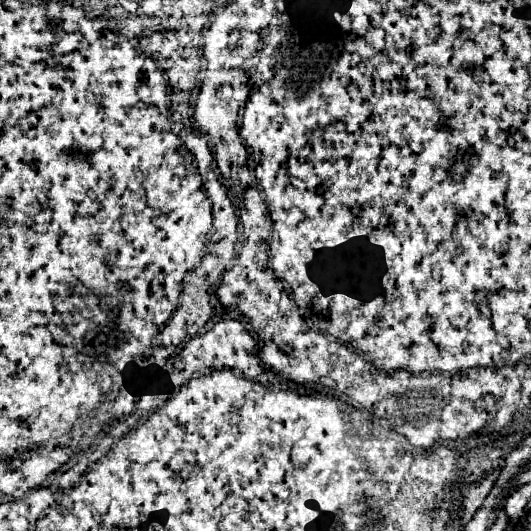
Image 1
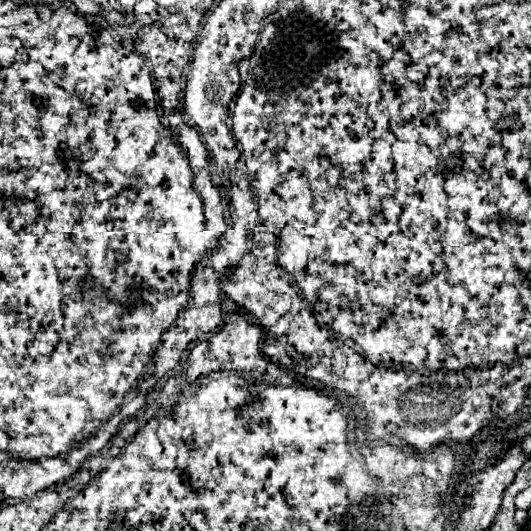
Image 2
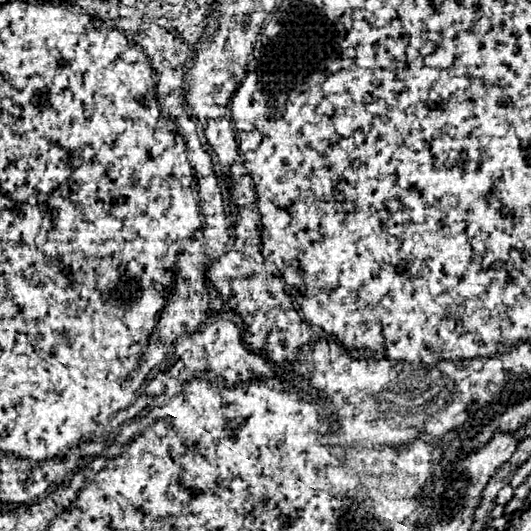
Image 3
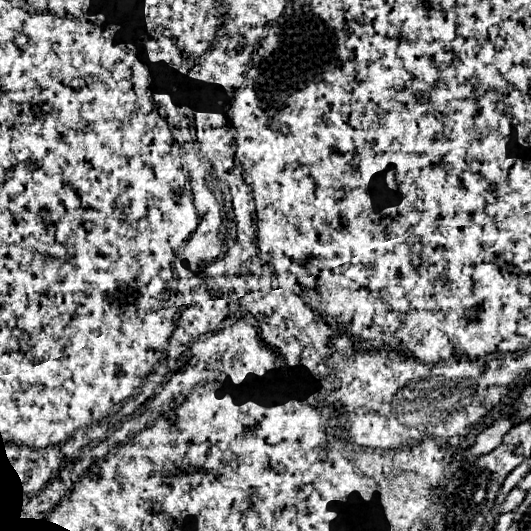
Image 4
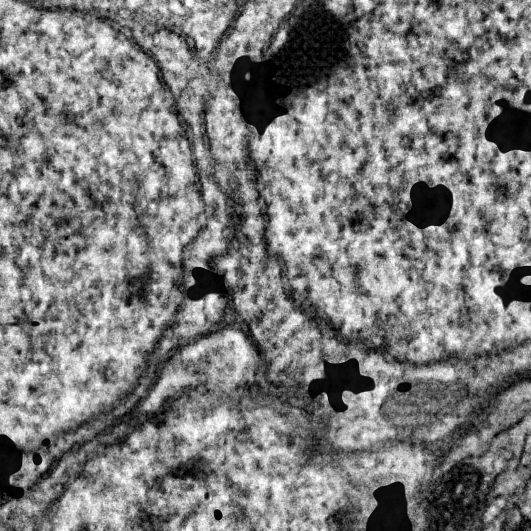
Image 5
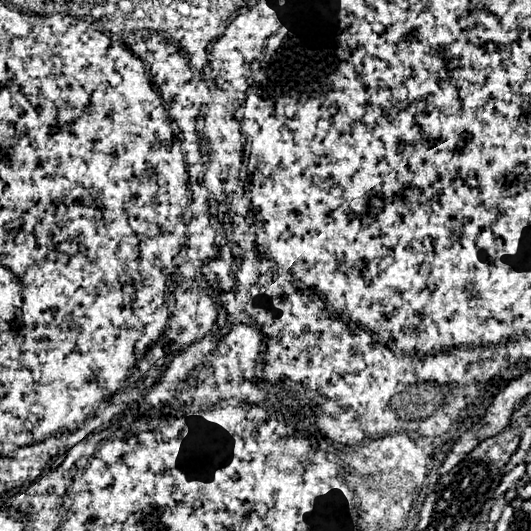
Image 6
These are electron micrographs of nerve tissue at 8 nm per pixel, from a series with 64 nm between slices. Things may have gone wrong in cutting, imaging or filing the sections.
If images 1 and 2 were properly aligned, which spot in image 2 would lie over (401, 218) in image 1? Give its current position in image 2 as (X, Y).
(392, 218)

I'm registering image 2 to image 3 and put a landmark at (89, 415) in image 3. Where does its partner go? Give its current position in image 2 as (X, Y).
(91, 411)

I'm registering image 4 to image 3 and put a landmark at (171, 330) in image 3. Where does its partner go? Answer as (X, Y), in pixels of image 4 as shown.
(188, 331)

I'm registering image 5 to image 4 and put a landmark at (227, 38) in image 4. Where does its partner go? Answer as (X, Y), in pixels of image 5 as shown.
(237, 35)

